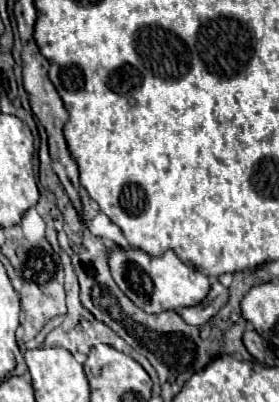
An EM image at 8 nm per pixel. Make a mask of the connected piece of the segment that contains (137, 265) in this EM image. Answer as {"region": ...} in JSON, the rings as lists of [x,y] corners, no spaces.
{"region":[[[115,246],[113,250],[109,250],[109,266],[117,286],[129,296],[129,300],[133,300],[139,308],[143,308],[149,314],[197,306],[209,294],[209,278],[199,270],[183,264],[171,250],[163,256],[153,258],[141,250],[123,250]]]}

